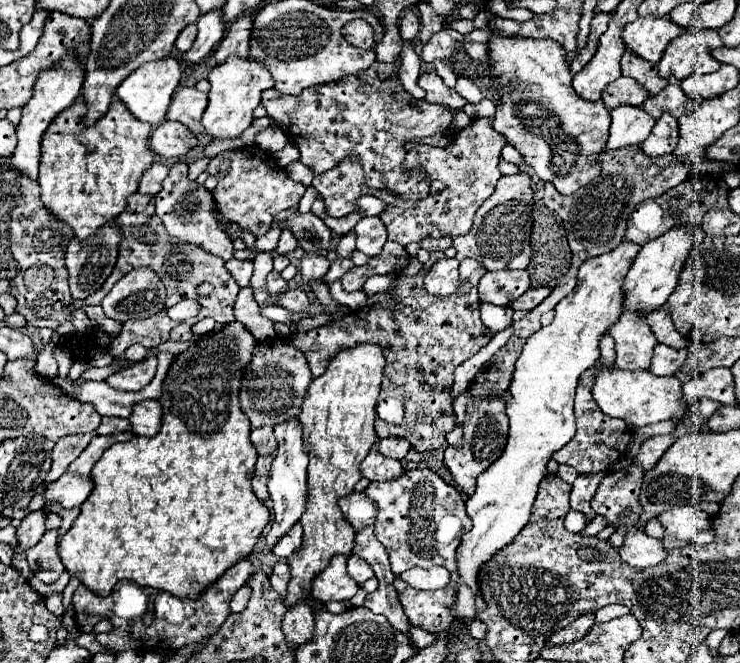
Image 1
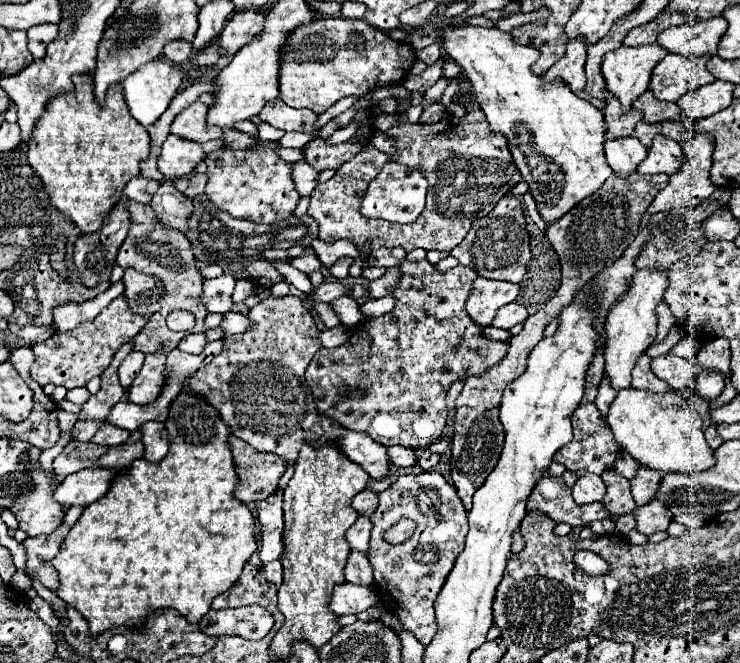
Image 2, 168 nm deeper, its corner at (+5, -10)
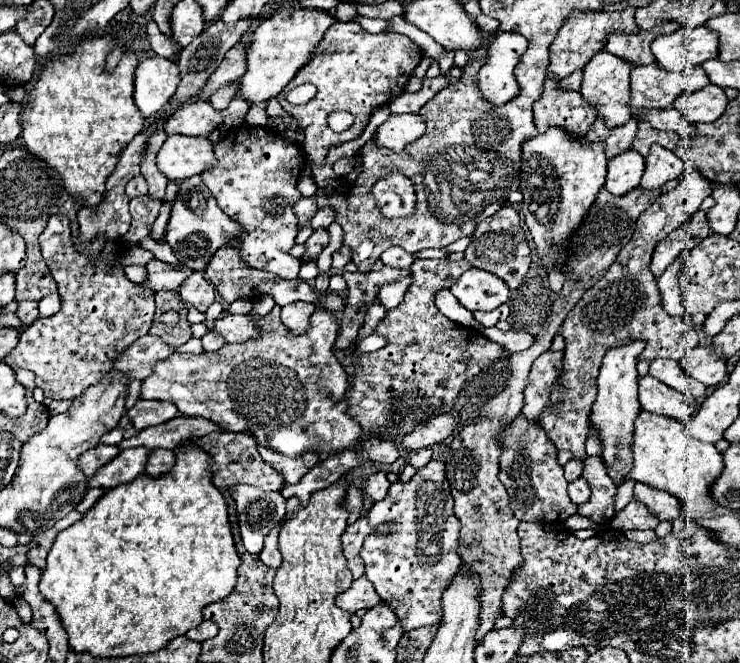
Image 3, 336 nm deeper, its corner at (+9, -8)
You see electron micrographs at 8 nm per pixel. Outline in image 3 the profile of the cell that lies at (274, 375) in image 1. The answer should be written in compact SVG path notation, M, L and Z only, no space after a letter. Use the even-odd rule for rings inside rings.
M276 305L266 317L252 319L260 325L262 337L240 345L224 345L220 351L194 353L172 353L168 359L154 365L154 375L142 381L142 399L172 401L186 417L204 417L218 423L226 431L252 433L260 443L270 449L298 457L306 451L318 455L332 455L348 447L356 447L362 439L362 429L344 413L344 393L348 391L348 375L340 361L334 357L332 345L338 335L338 321L334 313L316 309L310 319L308 333L294 337L280 321L280 307Z

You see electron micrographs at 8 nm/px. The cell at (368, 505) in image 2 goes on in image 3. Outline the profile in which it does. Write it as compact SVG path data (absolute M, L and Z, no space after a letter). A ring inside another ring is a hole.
M378 471L366 479L364 491L372 501L380 501L380 499L384 499L384 493L388 491L388 487L390 487L390 481L386 479L386 473Z

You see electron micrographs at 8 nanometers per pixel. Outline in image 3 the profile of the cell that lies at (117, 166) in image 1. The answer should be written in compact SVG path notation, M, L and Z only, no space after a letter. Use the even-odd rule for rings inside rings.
M100 35L92 37L92 41L80 41L72 57L44 61L22 111L22 137L28 149L52 165L60 173L64 187L74 197L84 197L84 205L90 207L100 203L106 179L120 161L122 151L146 127L144 117L132 105L136 53L130 47L122 47L124 57L114 73L104 69L106 55L116 45L114 37Z

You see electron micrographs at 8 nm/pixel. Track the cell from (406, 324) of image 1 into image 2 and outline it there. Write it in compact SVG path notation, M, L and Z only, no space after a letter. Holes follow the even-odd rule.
M430 261L400 265L400 281L392 289L396 305L390 313L374 319L366 319L360 325L350 329L350 337L344 345L326 349L322 347L306 369L306 383L314 395L316 407L322 415L336 419L340 425L352 431L370 435L380 445L402 445L410 449L428 447L442 435L446 425L446 393L454 379L460 375L480 375L488 367L496 365L508 351L508 343L490 341L482 335L482 329L472 321L464 303L468 291L472 289L472 279L476 271L470 267L458 265L444 273L436 271ZM340 387L364 387L366 399L346 401L342 399Z

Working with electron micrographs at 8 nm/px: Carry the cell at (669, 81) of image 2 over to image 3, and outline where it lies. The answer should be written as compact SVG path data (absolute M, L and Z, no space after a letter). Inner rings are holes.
M656 63L632 69L630 77L630 111L632 119L638 119L642 109L672 109L674 99L686 91L698 91L710 81L702 67L694 67L682 73L670 73L656 69Z

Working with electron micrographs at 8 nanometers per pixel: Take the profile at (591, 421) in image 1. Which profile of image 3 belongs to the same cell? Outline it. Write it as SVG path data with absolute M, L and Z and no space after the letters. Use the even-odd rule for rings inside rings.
M694 167L686 169L680 185L660 195L636 221L636 231L632 239L622 247L616 261L608 269L608 273L590 287L576 307L568 313L562 323L560 335L564 337L564 371L558 383L552 387L550 403L552 407L540 413L540 425L546 429L556 449L568 449L576 459L584 461L586 451L584 443L588 439L590 427L588 417L592 403L596 401L596 377L600 369L600 361L608 349L616 345L624 345L624 341L632 341L632 337L640 337L646 343L644 353L638 359L676 359L684 357L686 349L698 345L698 331L690 321L690 315L672 317L662 307L662 295L658 291L656 277L650 271L652 251L668 233L672 233L678 225L682 225L694 211L698 211L700 203L712 193L712 181L702 177ZM554 403L560 403L558 407Z

